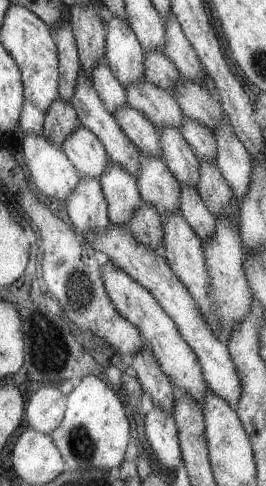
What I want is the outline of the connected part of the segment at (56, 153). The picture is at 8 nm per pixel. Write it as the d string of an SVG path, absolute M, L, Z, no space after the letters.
M28 132L24 137L22 152L32 182L42 196L64 204L80 182L81 174L72 166L63 147L44 138L44 135Z

